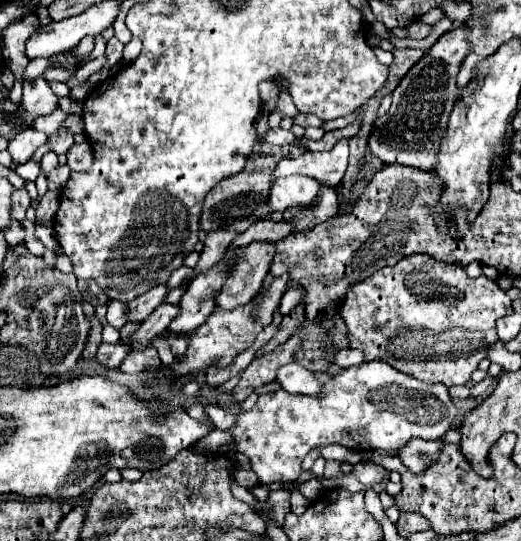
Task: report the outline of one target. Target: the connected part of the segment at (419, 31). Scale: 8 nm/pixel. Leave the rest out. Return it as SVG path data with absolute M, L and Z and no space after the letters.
M415 20L409 28L409 38L427 38L429 34L431 34L431 30L433 30L433 26L431 24L423 24L421 20Z

